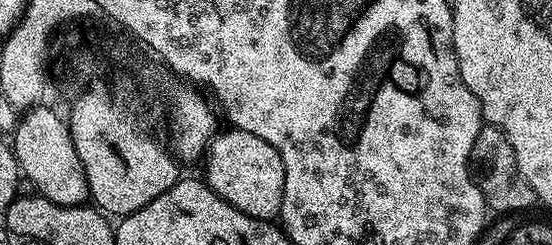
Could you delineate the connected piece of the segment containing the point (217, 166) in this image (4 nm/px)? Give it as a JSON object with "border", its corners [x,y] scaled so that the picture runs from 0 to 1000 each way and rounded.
{"border":[[[418,518],[397,535],[373,612],[370,731],[391,796],[428,857],[466,898],[495,902],[509,869],[514,808],[514,661],[507,629],[478,563]]]}

